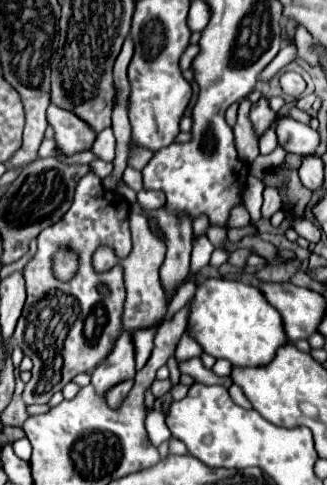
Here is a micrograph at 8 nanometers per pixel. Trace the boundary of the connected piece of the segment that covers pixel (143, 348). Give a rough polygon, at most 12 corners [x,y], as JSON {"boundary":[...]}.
{"boundary":[[157,326],[131,332],[135,344],[137,370],[151,356]]}

